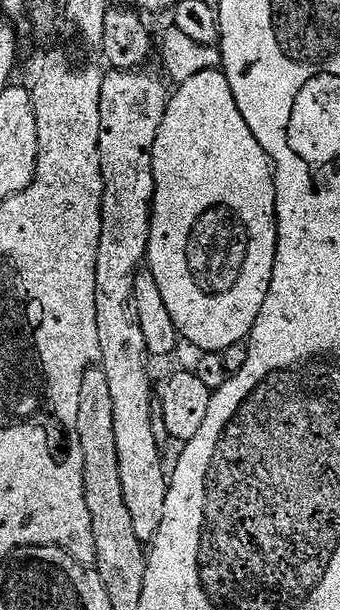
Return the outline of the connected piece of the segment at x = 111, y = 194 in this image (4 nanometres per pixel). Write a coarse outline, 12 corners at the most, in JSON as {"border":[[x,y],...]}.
{"border":[[105,73],[96,307],[122,496],[162,524],[150,355],[134,300],[170,90]]}

